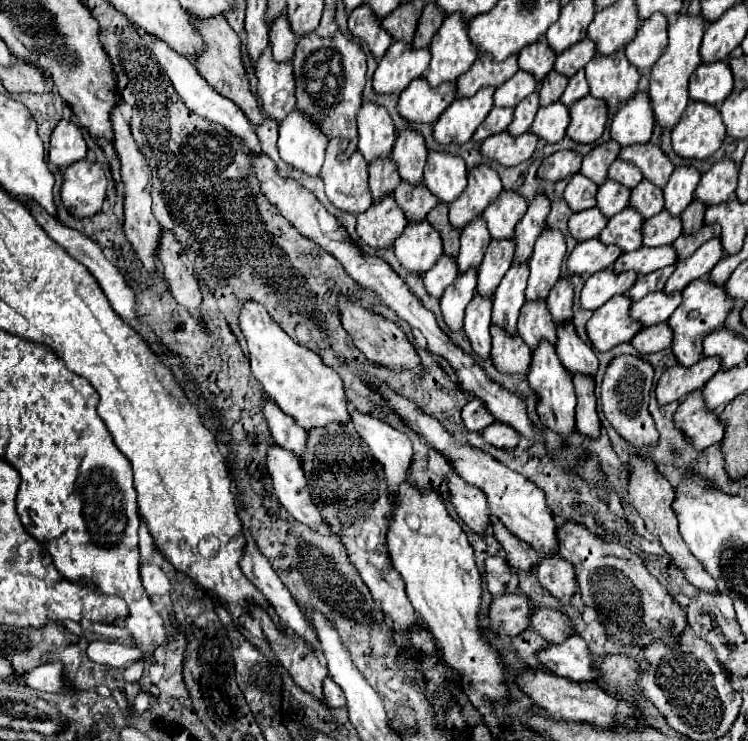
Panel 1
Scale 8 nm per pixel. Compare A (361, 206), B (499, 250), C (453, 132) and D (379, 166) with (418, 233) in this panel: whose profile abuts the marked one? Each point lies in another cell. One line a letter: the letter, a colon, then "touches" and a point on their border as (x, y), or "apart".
A: apart
B: apart
C: apart
D: apart

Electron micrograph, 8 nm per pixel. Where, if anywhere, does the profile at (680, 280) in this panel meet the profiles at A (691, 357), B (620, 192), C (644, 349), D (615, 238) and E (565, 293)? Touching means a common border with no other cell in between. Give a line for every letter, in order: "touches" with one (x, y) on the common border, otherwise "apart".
A: touches (693, 281)
B: apart
C: apart
D: apart
E: apart

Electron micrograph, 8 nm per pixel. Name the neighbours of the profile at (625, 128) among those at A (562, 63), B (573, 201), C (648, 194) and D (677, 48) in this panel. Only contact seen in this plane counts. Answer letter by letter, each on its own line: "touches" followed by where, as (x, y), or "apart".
A: apart
B: apart
C: apart
D: touches (651, 108)

